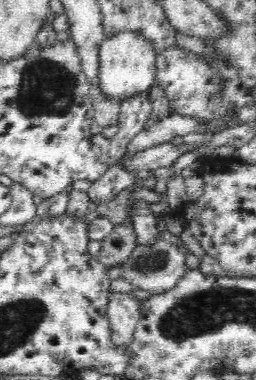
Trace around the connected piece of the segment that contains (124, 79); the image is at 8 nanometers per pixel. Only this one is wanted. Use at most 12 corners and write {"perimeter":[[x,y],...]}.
{"perimeter":[[137,32],[99,47],[97,83],[121,102],[155,85],[157,53]]}

